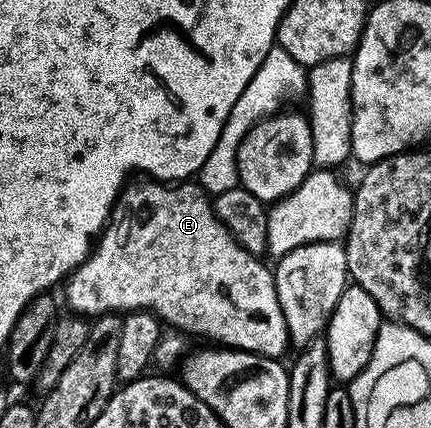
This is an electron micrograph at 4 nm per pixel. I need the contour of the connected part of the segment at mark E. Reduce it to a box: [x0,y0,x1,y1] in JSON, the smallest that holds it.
[65,181,291,359]

